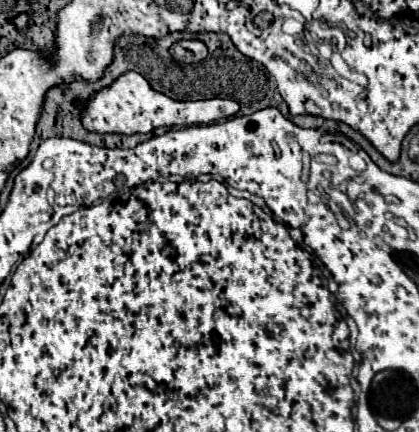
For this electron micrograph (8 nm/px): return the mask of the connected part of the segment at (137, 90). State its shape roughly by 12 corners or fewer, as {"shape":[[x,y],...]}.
{"shape":[[134,71],[82,109],[98,133],[150,133],[232,117],[232,99],[174,101]]}

